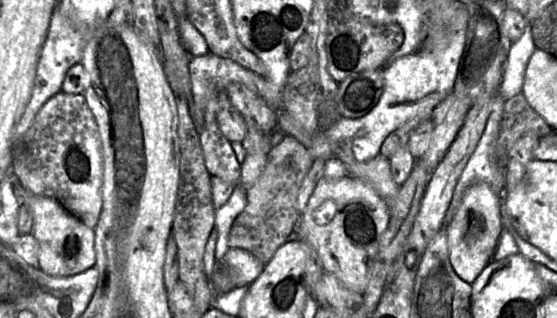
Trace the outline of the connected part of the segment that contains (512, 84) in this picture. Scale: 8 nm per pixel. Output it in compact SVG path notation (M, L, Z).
M527 22L522 35L507 54L499 87L499 94L508 99L522 92L526 64L535 50L531 27Z

